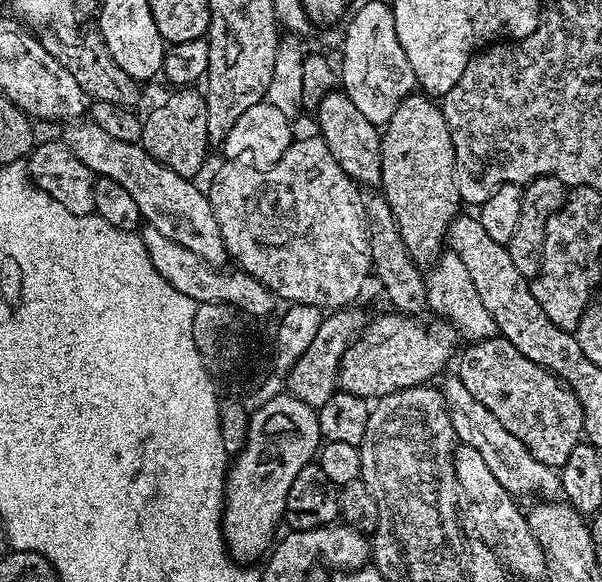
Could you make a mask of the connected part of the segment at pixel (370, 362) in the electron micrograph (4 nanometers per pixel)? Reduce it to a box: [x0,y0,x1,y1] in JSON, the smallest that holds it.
[340,314,461,398]

